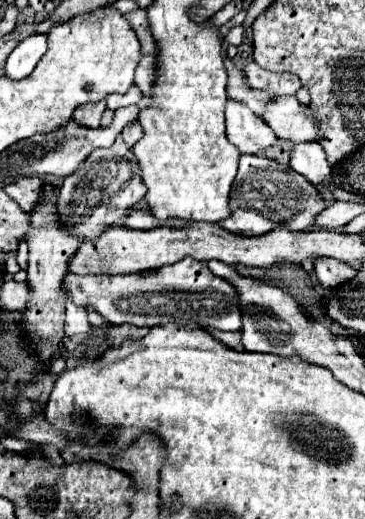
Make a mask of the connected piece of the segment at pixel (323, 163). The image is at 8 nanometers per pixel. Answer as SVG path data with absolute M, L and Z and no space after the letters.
M299 143L291 149L291 169L301 173L313 187L331 183L331 167L317 143Z

